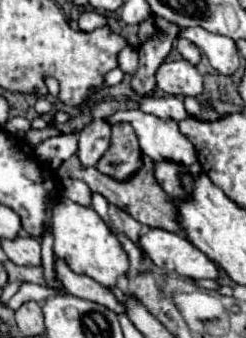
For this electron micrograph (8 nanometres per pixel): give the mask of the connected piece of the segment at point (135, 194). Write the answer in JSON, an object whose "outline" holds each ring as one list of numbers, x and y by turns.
{"outline":[[77,156,65,160,59,166,57,174,59,174,59,178,77,178,77,180,83,180,91,188,91,192,103,194,109,200,109,204,125,210,129,216,133,216,137,222,141,222,145,226,163,228,167,232,177,232,177,234,183,232,183,228,179,224,179,210,173,204,173,200,161,190,161,186,157,186,157,180,153,178,153,160,149,156,143,156,141,170,129,182,113,182,113,178,105,178,105,174,101,174,97,168,81,170,81,162,79,162]]}

